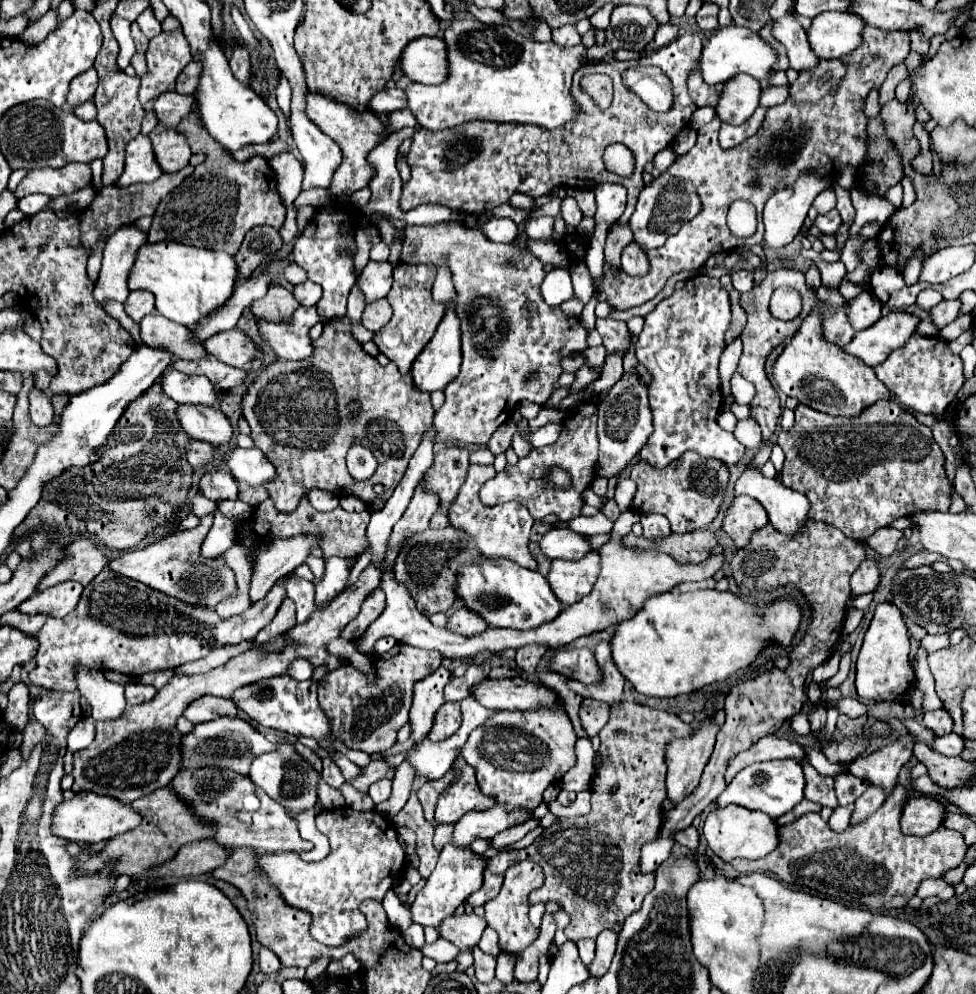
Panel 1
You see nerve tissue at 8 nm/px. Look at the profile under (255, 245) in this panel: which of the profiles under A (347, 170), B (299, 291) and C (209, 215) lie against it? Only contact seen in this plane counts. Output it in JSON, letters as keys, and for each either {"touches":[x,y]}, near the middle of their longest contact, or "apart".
{"A":"apart","B":"apart","C":{"touches":[251,230]}}

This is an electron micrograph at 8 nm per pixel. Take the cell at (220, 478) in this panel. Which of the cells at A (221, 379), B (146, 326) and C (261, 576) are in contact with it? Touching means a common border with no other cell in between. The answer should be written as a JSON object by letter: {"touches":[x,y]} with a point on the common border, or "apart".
{"A":"apart","B":"apart","C":"apart"}

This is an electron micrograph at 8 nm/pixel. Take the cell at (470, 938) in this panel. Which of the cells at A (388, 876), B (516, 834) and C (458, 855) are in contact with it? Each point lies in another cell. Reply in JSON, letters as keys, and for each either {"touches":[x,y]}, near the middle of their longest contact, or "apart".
{"A":"apart","B":"apart","C":{"touches":[444,918]}}

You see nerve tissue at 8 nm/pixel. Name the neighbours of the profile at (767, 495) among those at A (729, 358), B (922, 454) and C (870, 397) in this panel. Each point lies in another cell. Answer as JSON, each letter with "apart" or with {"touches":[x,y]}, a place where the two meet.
{"A":"apart","B":{"touches":[796,491]},"C":"apart"}

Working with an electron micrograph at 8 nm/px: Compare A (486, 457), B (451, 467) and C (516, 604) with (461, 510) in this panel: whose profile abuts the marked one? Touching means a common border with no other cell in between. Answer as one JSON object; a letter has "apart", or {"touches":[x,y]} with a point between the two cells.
{"A":{"touches":[481,464]},"B":{"touches":[459,489]},"C":{"touches":[511,560]}}

